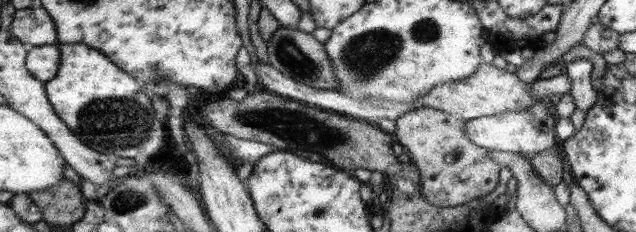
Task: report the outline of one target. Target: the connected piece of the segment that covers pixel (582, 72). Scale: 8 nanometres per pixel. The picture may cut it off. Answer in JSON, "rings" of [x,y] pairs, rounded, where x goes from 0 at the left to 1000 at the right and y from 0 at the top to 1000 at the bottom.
{"rings":[[[909,250],[903,263],[892,267],[885,306],[893,319],[893,336],[899,345],[896,414],[906,440],[906,466],[923,483],[937,448],[943,409],[931,371],[931,306],[934,302],[931,267],[925,250]]]}

